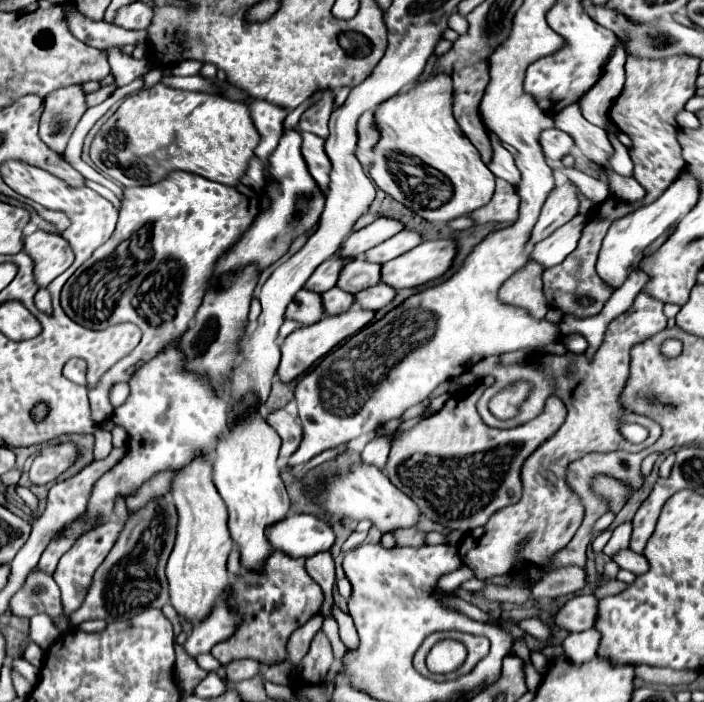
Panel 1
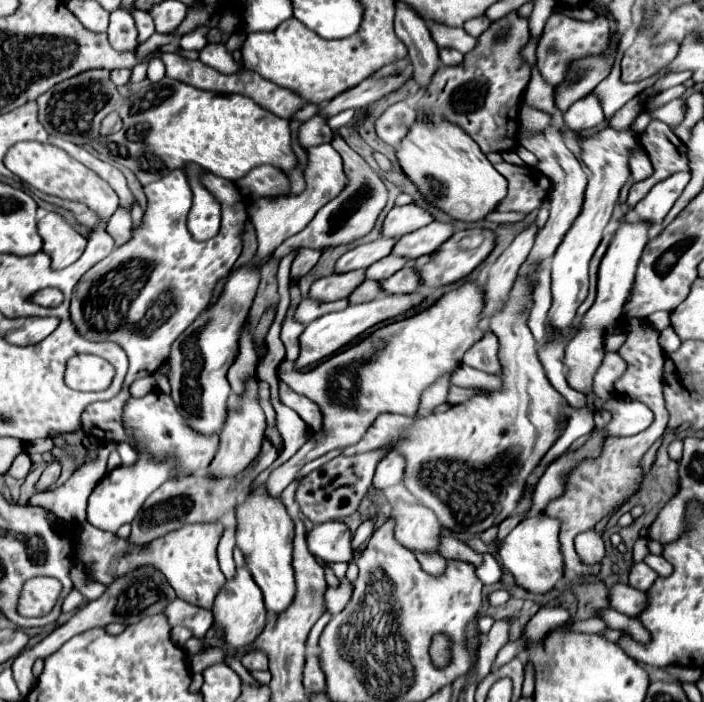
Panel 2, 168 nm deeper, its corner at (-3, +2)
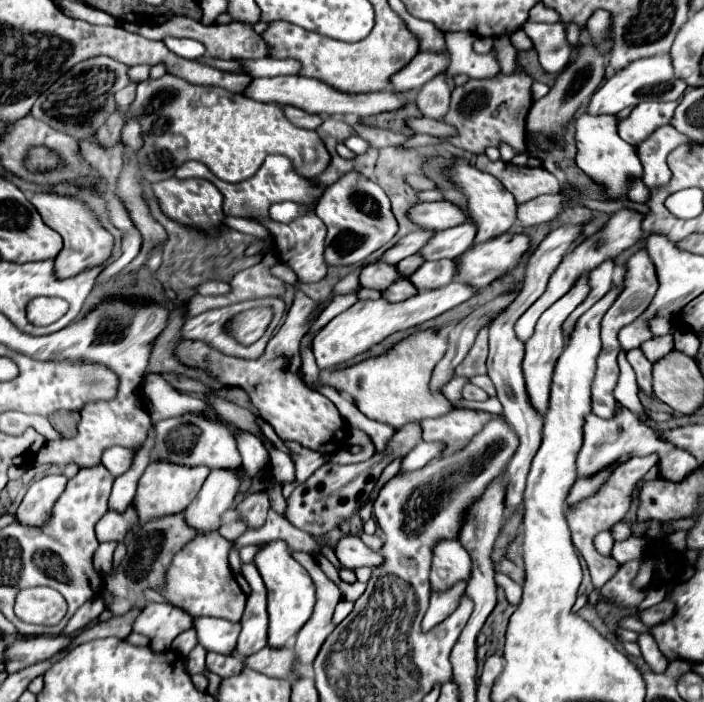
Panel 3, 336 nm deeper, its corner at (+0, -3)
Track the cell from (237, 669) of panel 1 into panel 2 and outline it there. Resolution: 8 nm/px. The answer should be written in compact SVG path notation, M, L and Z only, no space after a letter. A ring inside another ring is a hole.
M249 650L241 656L241 664L247 670L267 670L269 668L269 660L267 654L263 650Z

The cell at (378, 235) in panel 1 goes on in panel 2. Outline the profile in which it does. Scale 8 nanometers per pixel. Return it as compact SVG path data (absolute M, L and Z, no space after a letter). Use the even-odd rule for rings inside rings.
M409 204L409 206L395 206L385 222L383 222L383 236L389 236L389 238L399 238L399 236L405 236L409 232L415 232L417 228L423 228L427 224L431 224L435 218L431 212L415 206L415 204Z

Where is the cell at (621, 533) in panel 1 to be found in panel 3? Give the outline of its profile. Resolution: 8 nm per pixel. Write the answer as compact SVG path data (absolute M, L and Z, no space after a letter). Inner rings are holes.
M630 536L622 542L615 542L611 551L611 556L620 564L627 563L642 557L645 550L644 539Z

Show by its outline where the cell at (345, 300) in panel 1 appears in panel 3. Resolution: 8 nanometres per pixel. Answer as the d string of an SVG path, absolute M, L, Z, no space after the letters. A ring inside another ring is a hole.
M396 279L390 287L382 291L382 297L386 301L404 301L412 295L416 295L416 289L412 289L412 285L406 279Z

